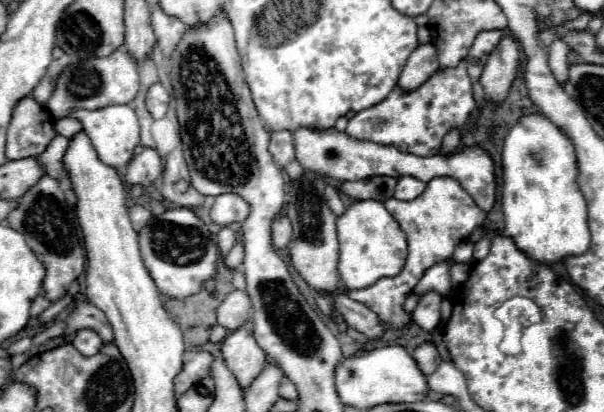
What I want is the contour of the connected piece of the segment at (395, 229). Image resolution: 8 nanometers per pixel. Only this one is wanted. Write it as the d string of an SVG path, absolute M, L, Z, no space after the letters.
M361 200L351 204L347 212L337 218L337 232L341 252L339 274L349 290L369 288L377 280L397 276L403 270L407 258L407 240L399 222L395 222L381 202Z

